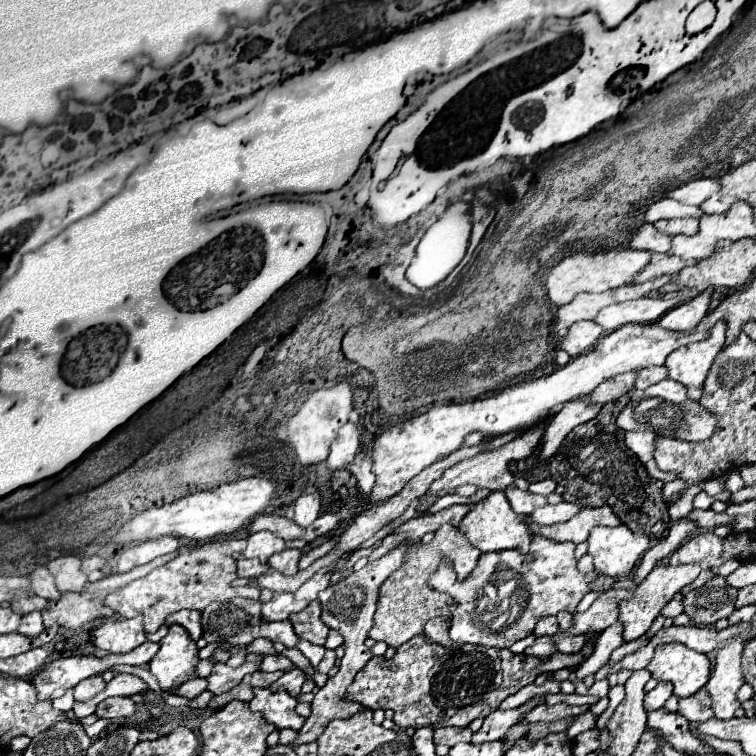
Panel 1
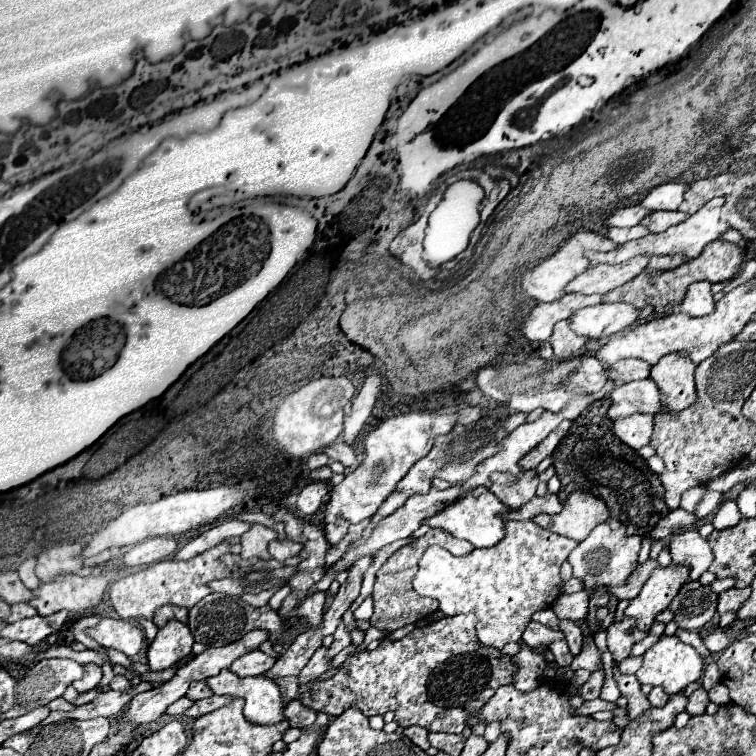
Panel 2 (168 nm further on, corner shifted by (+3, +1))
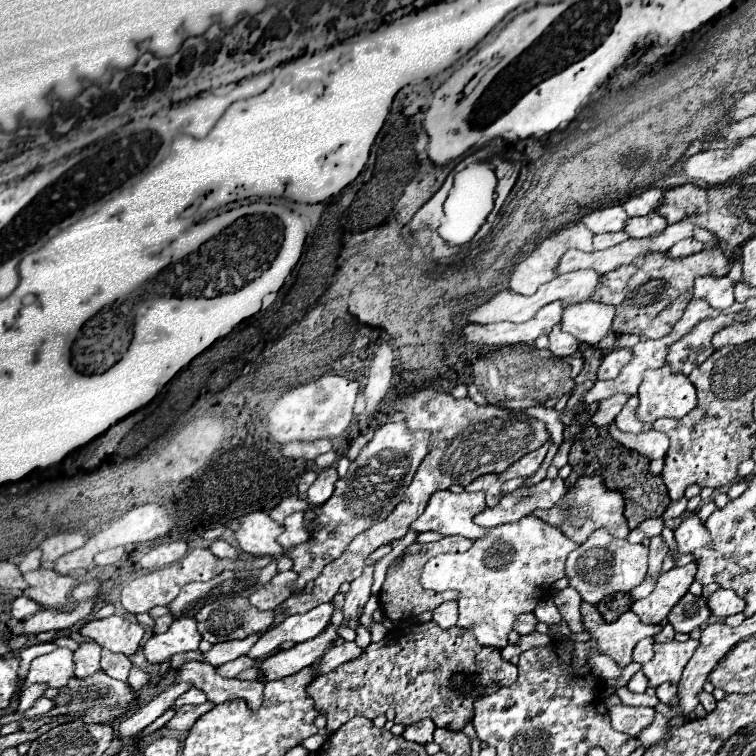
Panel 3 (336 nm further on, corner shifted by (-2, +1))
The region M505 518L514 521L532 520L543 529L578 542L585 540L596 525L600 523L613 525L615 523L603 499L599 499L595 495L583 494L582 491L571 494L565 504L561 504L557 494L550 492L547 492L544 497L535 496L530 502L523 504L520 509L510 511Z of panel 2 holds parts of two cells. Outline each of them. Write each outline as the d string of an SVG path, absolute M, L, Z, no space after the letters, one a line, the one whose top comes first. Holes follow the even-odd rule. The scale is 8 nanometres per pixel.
M582 491L571 494L558 515L541 514L532 521L543 529L578 542L585 540L596 525L615 523L603 499Z
M547 492L544 497L535 496L530 502L523 504L520 509L510 511L510 514L507 514L505 518L514 521L532 520L541 514L558 515L563 507L564 504L561 504L557 494Z

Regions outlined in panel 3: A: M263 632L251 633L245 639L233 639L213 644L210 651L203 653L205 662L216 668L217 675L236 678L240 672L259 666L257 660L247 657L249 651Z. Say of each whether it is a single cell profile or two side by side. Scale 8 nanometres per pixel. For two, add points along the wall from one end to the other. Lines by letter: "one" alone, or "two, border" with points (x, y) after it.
A: two, border (246, 656), (239, 656), (215, 667)

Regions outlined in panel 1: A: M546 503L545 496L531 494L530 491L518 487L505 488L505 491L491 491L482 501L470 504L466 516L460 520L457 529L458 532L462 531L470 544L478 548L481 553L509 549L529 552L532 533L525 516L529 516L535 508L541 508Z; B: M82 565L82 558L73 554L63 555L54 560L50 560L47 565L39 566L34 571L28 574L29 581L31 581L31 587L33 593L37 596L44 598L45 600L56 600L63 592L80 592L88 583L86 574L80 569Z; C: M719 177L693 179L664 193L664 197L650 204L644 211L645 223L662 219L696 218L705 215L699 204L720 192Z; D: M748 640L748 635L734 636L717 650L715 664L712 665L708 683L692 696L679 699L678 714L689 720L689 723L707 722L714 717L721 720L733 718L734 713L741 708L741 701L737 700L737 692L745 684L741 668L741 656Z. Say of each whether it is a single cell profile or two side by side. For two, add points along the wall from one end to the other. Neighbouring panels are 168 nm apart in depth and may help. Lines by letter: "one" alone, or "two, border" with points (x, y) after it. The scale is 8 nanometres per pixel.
A: two, border (505, 491), (504, 495), (509, 505), (524, 517)
B: two, border (45, 566), (53, 580), (60, 593)
C: two, border (664, 197), (681, 202), (698, 206)
D: two, border (705, 687), (710, 696), (710, 706), (715, 716)

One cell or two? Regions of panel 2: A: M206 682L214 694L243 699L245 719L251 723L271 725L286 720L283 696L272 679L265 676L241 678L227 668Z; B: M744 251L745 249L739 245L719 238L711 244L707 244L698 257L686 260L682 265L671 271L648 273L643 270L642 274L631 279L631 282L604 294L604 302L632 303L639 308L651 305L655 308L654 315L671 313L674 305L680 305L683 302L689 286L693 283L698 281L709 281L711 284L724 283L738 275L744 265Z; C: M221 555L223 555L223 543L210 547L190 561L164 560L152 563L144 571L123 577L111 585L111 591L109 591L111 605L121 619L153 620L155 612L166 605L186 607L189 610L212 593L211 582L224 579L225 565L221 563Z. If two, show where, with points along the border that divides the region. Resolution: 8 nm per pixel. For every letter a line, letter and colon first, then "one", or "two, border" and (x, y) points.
A: one
B: one
C: one

